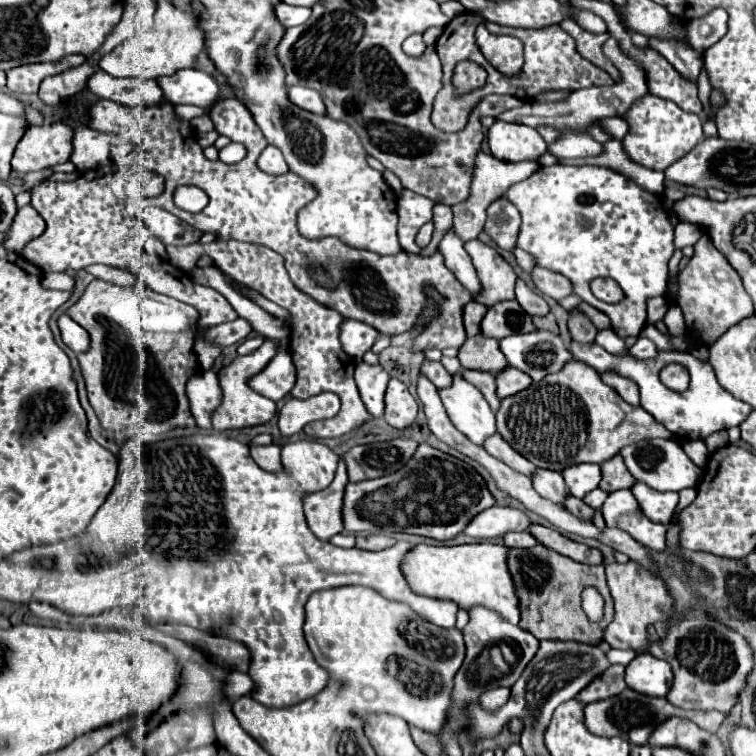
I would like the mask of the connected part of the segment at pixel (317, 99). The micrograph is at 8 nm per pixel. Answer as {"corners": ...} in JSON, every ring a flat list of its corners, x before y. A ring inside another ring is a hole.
{"corners":[[291,86,289,96,291,96,291,102,301,106,303,110,309,110,315,114,325,114,325,104,317,90,311,90,305,86]]}

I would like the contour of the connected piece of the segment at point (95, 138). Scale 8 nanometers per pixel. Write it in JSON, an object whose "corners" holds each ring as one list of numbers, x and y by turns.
{"corners":[[75,124,75,144,73,144,73,162,79,170,91,170,109,160,109,150,115,144,115,136,109,132,97,132,93,128,79,128]]}

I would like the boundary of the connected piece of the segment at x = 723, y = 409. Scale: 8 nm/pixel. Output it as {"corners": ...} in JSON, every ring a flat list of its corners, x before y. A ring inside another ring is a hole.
{"corners":[[575,340,571,342,569,350,571,350,575,360,593,366,597,372,615,370,615,372,635,380,641,386,641,406,657,422,661,422,667,430,671,430,675,436,703,440,717,430,727,430,731,426,739,426,747,418,747,414,751,412,749,404,737,400,725,388,721,388,717,384,717,378,715,378,711,364,697,360,689,352,659,352,659,356,655,360,635,360,633,356,613,356,597,344,581,344],[667,364,681,364,687,368,691,382,689,382,689,388,685,392,673,392,659,380,659,372]]}

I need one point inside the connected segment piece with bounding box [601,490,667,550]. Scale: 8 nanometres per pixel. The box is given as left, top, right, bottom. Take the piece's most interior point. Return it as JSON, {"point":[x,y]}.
{"point":[620,510]}

